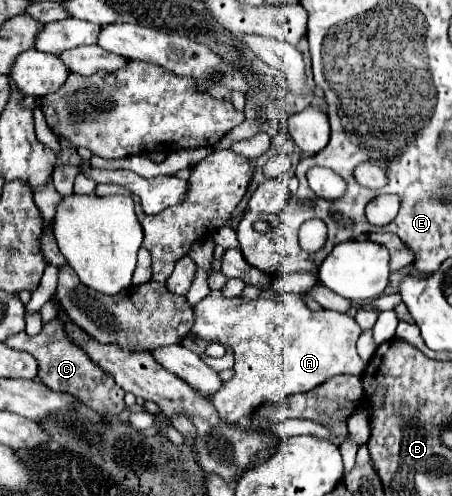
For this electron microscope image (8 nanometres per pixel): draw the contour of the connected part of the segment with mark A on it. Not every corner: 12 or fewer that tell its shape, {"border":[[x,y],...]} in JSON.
{"border":[[302,294],[194,306],[192,334],[234,352],[208,396],[242,422],[262,404],[362,376],[360,328]]}

